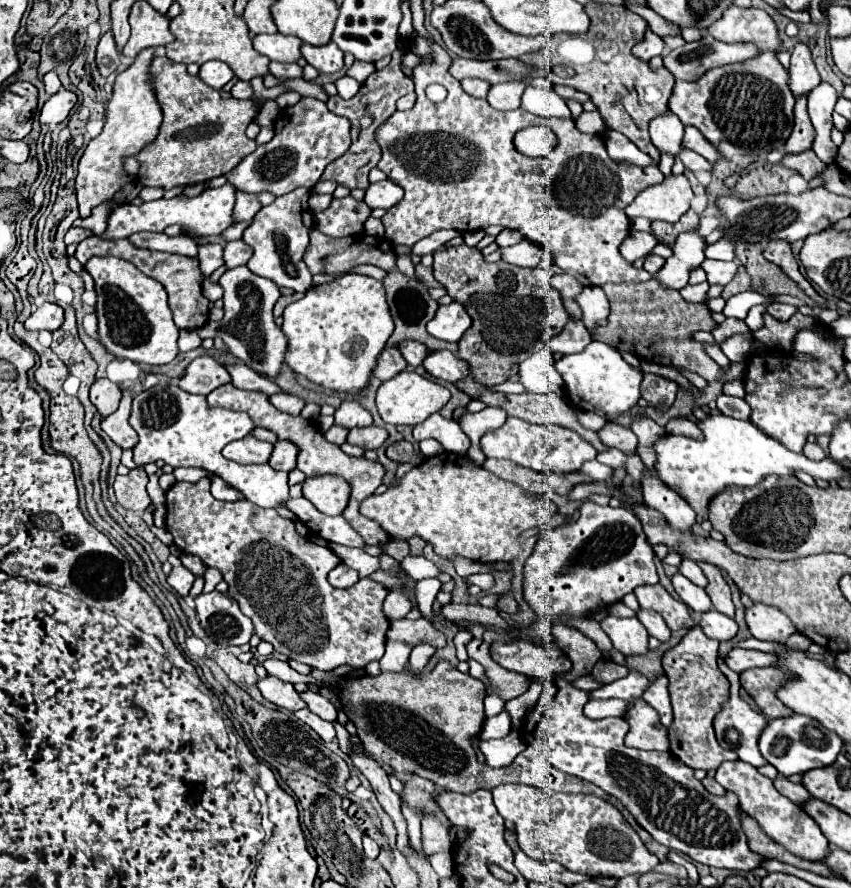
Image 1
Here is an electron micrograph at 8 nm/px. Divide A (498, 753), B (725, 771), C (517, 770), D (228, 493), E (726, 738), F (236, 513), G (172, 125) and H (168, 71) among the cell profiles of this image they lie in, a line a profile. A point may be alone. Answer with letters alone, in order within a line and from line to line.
A
B
C
D
E
F
G H

